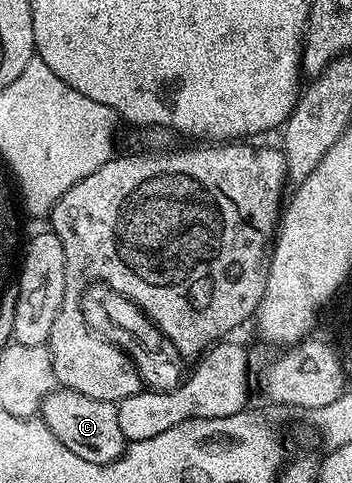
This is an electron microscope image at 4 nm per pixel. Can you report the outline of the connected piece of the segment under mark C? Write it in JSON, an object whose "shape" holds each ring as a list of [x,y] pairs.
{"shape":[[[55,389],[42,403],[40,419],[61,443],[76,453],[76,457],[84,457],[84,461],[108,464],[126,452],[128,440],[120,427],[118,408],[108,401],[96,401],[96,397],[84,397],[84,393]]]}

